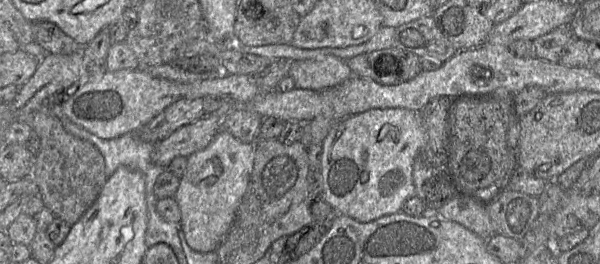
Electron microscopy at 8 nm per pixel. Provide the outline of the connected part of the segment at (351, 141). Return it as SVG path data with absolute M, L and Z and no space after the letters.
M405 108L369 109L334 122L323 141L321 174L323 198L339 214L368 223L401 211L404 202L415 195L413 163L426 143L426 131L418 111Z

